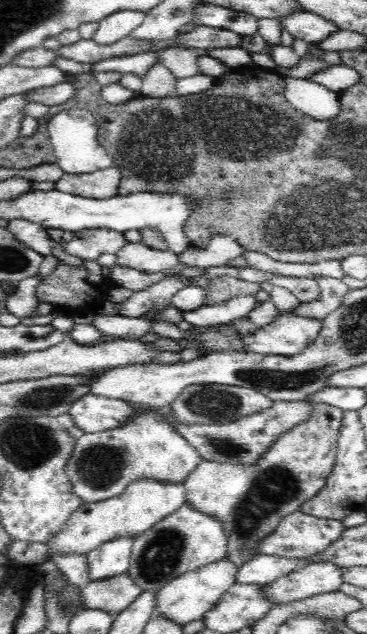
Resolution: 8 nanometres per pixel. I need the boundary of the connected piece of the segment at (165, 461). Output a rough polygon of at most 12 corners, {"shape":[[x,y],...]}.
{"shape":[[150,408],[78,438],[66,463],[84,502],[136,479],[184,483],[203,460]]}

